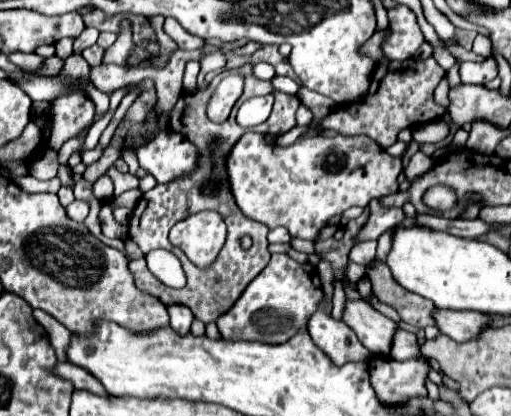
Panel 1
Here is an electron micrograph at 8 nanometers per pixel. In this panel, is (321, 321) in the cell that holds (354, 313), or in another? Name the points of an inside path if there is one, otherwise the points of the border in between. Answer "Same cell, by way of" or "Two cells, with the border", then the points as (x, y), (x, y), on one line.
Two cells, with the border (342, 319), (355, 332), (360, 343), (373, 354)

